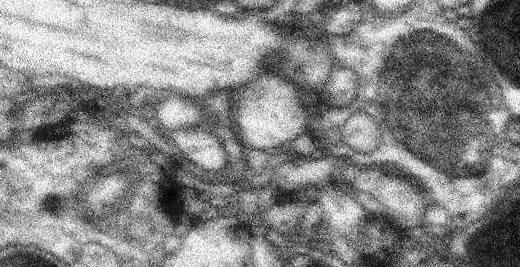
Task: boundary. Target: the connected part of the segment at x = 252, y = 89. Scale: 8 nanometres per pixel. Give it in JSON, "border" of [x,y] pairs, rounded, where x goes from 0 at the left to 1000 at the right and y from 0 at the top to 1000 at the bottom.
{"border":[[[513,266],[510,288],[494,296],[471,326],[467,356],[454,367],[452,461],[465,543],[477,566],[488,558],[533,558],[540,543],[563,539],[590,476],[590,408],[575,371],[573,337],[563,311]]]}

